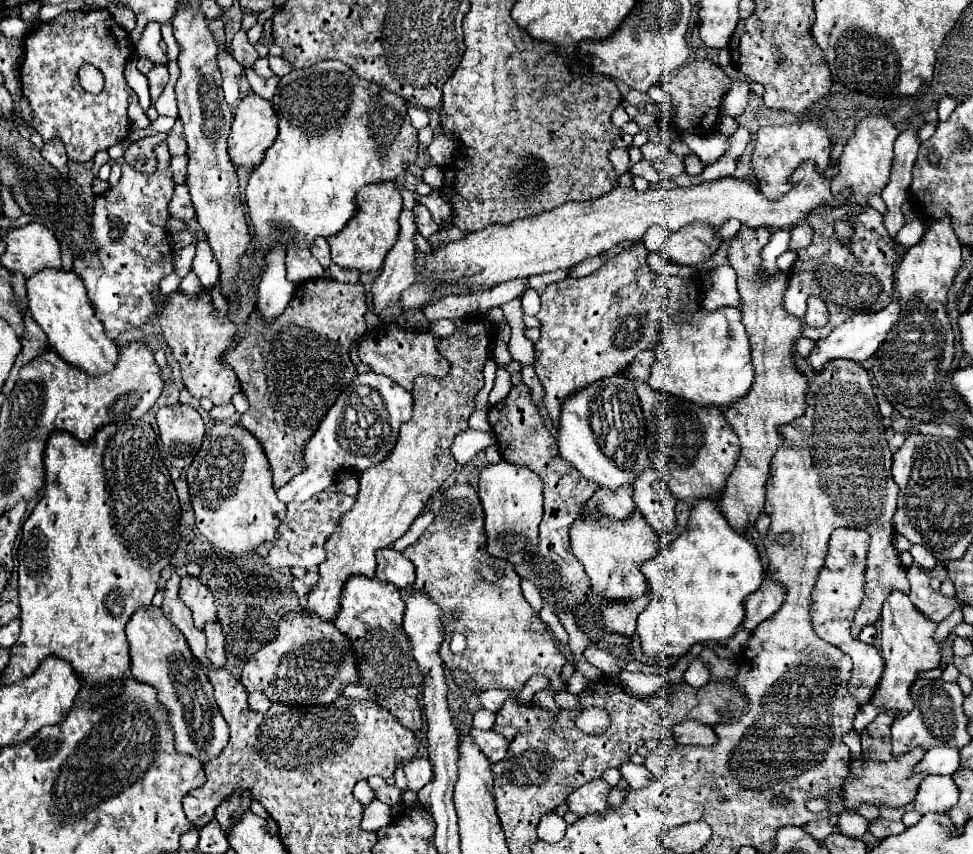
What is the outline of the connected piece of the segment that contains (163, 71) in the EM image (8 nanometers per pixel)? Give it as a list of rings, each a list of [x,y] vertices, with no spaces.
[[[155,65],[151,69],[151,73],[147,73],[147,79],[149,79],[149,91],[151,91],[151,101],[155,103],[157,97],[163,93],[167,81],[169,81],[169,71],[165,65]]]

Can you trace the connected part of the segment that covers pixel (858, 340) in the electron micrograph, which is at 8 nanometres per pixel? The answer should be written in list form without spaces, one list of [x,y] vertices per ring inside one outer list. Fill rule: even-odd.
[[[893,299],[891,305],[887,305],[883,311],[879,313],[867,313],[867,315],[855,315],[851,317],[849,321],[845,321],[841,327],[833,329],[829,337],[825,339],[819,339],[815,341],[815,347],[813,351],[807,355],[807,361],[809,365],[815,369],[815,371],[823,371],[823,365],[827,361],[835,361],[835,359],[849,359],[849,361],[855,361],[855,363],[863,363],[865,359],[869,359],[877,349],[879,345],[883,343],[887,331],[893,327],[893,323],[899,319],[899,301]]]

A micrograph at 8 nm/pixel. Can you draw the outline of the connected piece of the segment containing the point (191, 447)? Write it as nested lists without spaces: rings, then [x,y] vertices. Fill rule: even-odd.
[[[173,405],[161,407],[155,417],[169,463],[177,469],[187,469],[205,437],[201,415],[189,405]]]

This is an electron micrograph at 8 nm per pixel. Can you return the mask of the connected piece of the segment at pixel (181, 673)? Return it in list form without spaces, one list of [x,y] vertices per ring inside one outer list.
[[[155,605],[135,611],[125,631],[131,653],[131,675],[143,683],[151,683],[159,691],[159,701],[169,709],[169,723],[175,731],[177,751],[189,753],[201,763],[219,755],[227,745],[227,723],[213,699],[213,687],[203,665],[191,655],[183,633],[165,617],[163,609]]]

